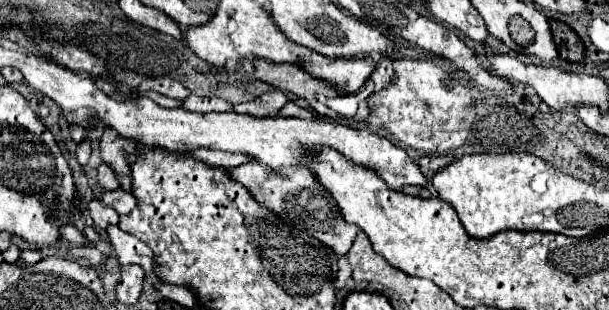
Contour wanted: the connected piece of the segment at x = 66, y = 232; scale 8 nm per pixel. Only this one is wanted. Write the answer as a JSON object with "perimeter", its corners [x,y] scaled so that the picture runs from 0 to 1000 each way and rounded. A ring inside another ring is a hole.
{"perimeter":[[[107,726],[100,735],[100,765],[103,774],[122,787],[138,787],[143,781],[130,735],[118,726]]]}

